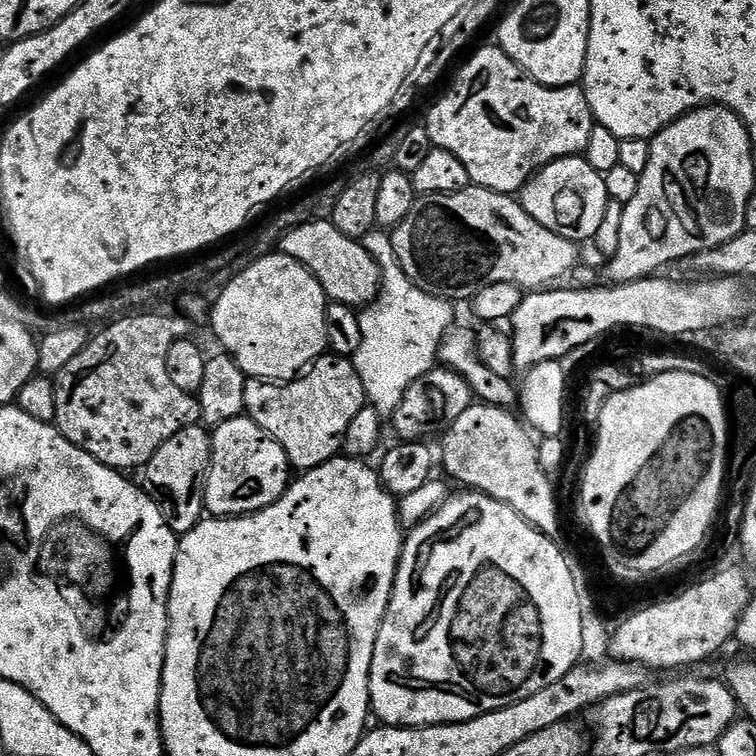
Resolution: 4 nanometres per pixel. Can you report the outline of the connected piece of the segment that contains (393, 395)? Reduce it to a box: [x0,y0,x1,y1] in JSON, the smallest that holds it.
[354,230,453,418]

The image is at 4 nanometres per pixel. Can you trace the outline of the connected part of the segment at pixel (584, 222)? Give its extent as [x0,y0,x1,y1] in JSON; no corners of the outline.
[518,155,609,242]

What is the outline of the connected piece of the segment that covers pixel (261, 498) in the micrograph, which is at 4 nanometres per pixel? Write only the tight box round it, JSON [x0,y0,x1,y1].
[204,414,290,518]

